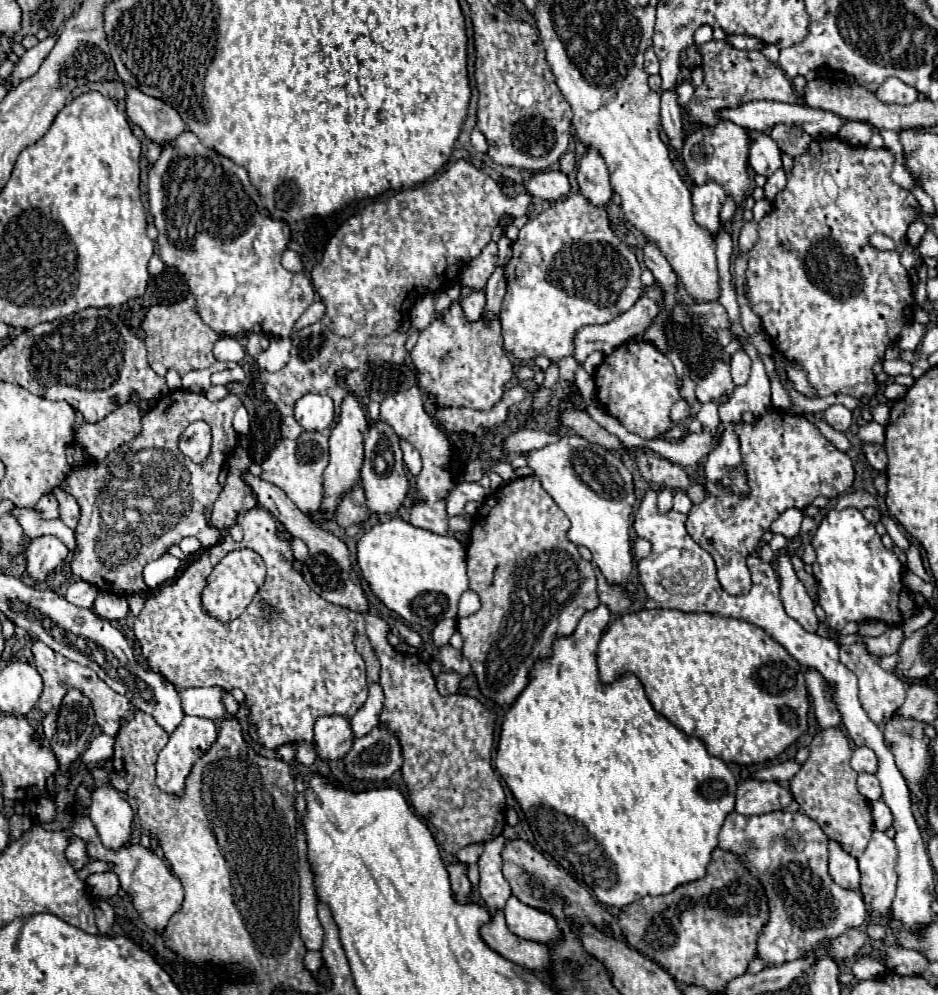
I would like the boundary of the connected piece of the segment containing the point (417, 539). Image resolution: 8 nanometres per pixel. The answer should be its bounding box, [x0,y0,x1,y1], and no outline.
[356,518,468,626]

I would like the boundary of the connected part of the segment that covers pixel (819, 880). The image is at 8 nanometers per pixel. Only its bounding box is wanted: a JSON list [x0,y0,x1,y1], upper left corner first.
[718,812,866,966]

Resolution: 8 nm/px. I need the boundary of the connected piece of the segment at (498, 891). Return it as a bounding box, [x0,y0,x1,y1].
[478,836,510,912]

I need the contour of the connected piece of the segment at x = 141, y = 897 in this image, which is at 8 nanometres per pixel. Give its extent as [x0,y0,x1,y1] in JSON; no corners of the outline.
[70,816,184,930]

